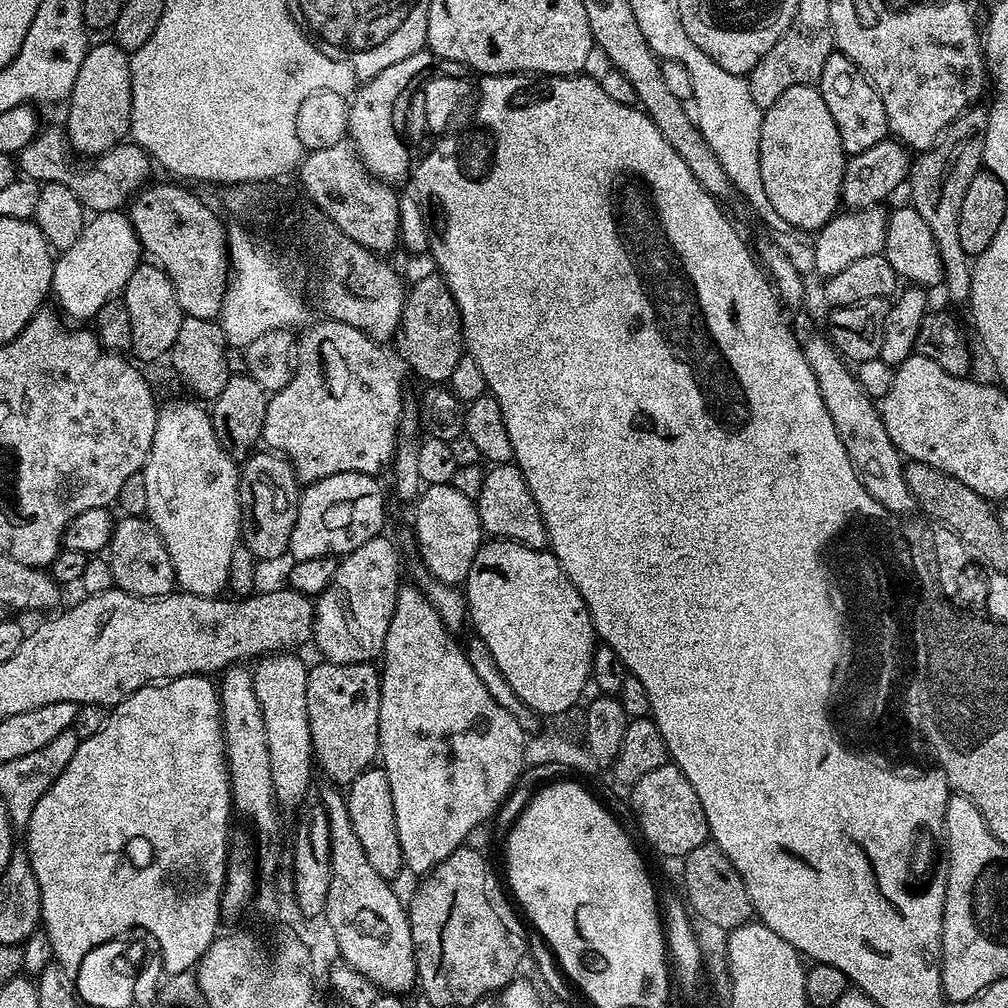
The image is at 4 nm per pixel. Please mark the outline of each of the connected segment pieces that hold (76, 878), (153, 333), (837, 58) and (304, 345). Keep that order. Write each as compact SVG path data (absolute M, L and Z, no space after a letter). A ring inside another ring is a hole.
M197 674L148 684L145 688L130 694L121 704L115 705L107 713L102 730L80 741L78 750L74 750L74 758L70 758L66 770L62 770L62 774L58 774L58 778L49 786L46 794L38 798L38 806L34 806L34 814L30 814L30 822L26 829L26 851L34 878L38 878L42 930L50 938L55 963L60 965L63 972L75 974L90 950L131 933L128 932L131 928L141 928L141 933L151 937L159 948L164 968L170 975L195 969L200 956L206 954L206 950L216 941L216 927L222 924L220 899L230 855L228 823L234 820L234 809L232 783L228 780L228 762L224 754L224 734L220 727L220 697L217 685L213 681L211 684L208 680L211 679L207 675Z
M155 262L140 263L134 274L130 274L130 282L126 282L122 302L130 310L131 355L137 361L160 360L163 356L165 359L171 353L185 317L178 306L178 294L167 272Z
M832 51L830 58L826 58L826 66L822 66L822 78L818 87L822 102L826 102L826 110L830 110L830 118L834 118L834 126L838 126L845 153L870 150L870 146L882 142L889 135L886 106L882 106L878 90L860 71L859 66L850 62L850 58L841 52Z
M323 319L299 333L296 369L282 390L269 395L266 422L262 426L263 443L291 464L304 486L347 472L379 477L380 471L391 465L400 415L406 407L400 394L400 376L391 358L384 353L385 345L346 322Z

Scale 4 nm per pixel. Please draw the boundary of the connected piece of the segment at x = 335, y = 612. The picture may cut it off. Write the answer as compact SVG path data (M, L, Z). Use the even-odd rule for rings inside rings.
M385 535L375 536L338 563L330 586L313 605L312 640L331 664L363 664L377 659L385 644L400 585L400 564L395 546Z

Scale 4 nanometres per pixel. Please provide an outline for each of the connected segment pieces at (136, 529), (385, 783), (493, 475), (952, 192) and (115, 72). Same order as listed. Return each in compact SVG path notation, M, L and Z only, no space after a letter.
M121 515L115 521L106 559L112 571L113 585L124 592L155 600L170 595L177 587L170 554L152 521L144 516Z
M373 766L367 768L358 778L347 785L346 799L350 810L350 822L366 858L370 858L370 866L378 870L383 880L392 882L399 872L405 871L402 850L398 842L398 830L394 818L394 798L390 794L390 778L386 778L383 767Z
M515 463L491 465L484 473L482 490L474 501L483 531L489 537L513 540L528 548L544 550L549 547L548 531L534 502L534 494L530 494L530 486L526 486L526 478Z
M980 107L966 109L944 131L935 146L919 153L912 161L906 181L906 189L908 188L909 194L912 195L911 207L916 208L918 214L922 214L926 226L930 226L930 234L934 234L934 242L938 246L944 271L942 288L948 291L952 300L967 301L972 294L973 261L966 254L966 250L962 250L962 242L958 242L958 222L966 190L972 179L982 170L984 162L988 108Z
M115 42L93 43L82 60L78 78L66 99L66 131L72 151L84 158L95 158L109 152L129 135L132 126L132 83L130 56Z

